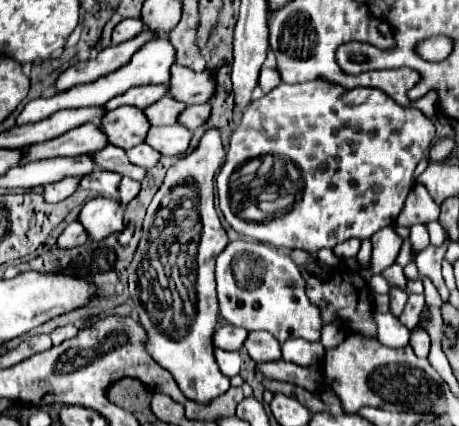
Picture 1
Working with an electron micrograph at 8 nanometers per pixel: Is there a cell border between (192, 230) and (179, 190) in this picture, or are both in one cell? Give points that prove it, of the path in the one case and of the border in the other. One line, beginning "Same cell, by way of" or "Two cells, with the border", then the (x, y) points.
Same cell, by way of (195, 199)

